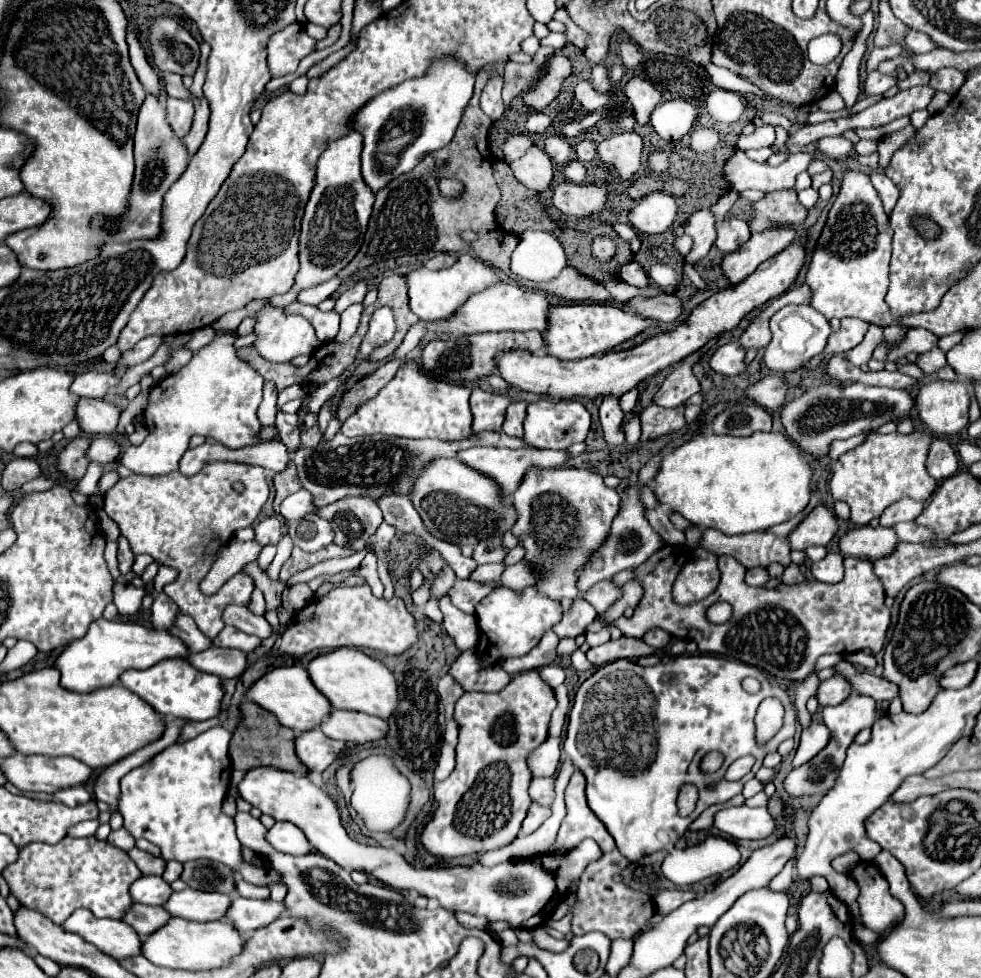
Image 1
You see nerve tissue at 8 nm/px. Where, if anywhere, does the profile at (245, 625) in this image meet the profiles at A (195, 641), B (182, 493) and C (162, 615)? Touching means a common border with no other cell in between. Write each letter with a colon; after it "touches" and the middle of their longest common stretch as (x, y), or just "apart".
A: apart
B: touches (224, 608)
C: apart

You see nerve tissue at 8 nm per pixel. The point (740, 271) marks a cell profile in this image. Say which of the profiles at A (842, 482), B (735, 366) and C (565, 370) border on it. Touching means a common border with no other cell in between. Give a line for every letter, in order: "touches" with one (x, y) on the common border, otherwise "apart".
A: apart
B: apart
C: touches (764, 261)

